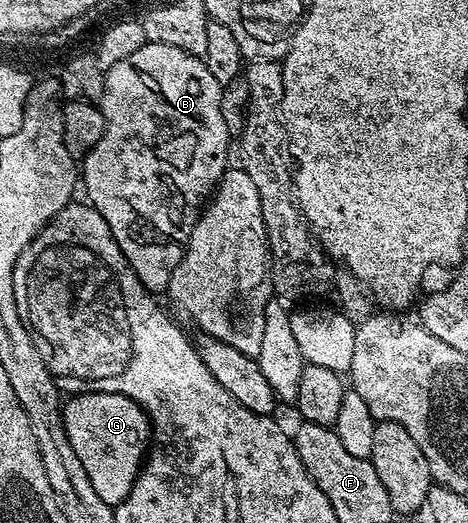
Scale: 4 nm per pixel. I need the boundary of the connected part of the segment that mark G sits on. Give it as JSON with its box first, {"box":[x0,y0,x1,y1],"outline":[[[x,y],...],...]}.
{"box":[61,393,152,506],"outline":[[[80,393],[61,406],[62,426],[66,429],[68,443],[76,451],[76,459],[88,471],[96,495],[104,503],[116,506],[132,491],[134,481],[144,464],[148,446],[152,441],[152,426],[136,402],[122,393]]]}

